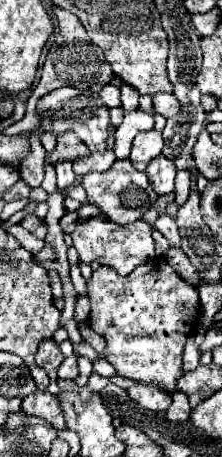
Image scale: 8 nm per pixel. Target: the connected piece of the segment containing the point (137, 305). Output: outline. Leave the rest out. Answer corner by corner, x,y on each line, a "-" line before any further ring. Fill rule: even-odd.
154,258
134,268
132,274
120,276
114,268
100,266
88,280
88,298
92,304
90,328
106,338
106,360
114,364
118,376
126,376
138,382
160,382
166,392
176,390
176,380
182,374
182,350
188,334
198,322
198,290
184,282
164,258

